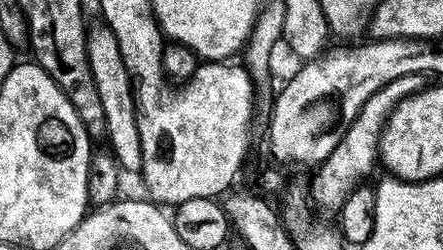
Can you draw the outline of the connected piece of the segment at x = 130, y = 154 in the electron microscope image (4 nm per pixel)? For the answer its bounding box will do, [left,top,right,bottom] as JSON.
[90,24,142,174]

